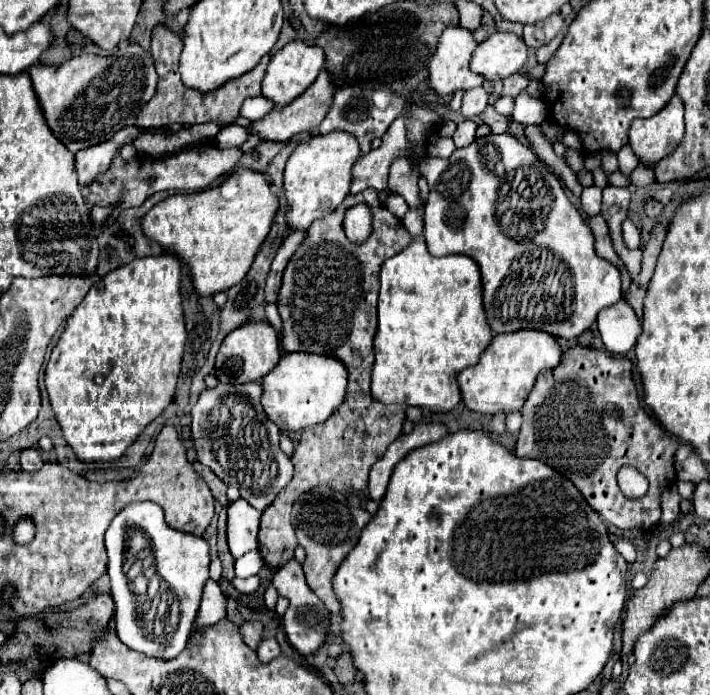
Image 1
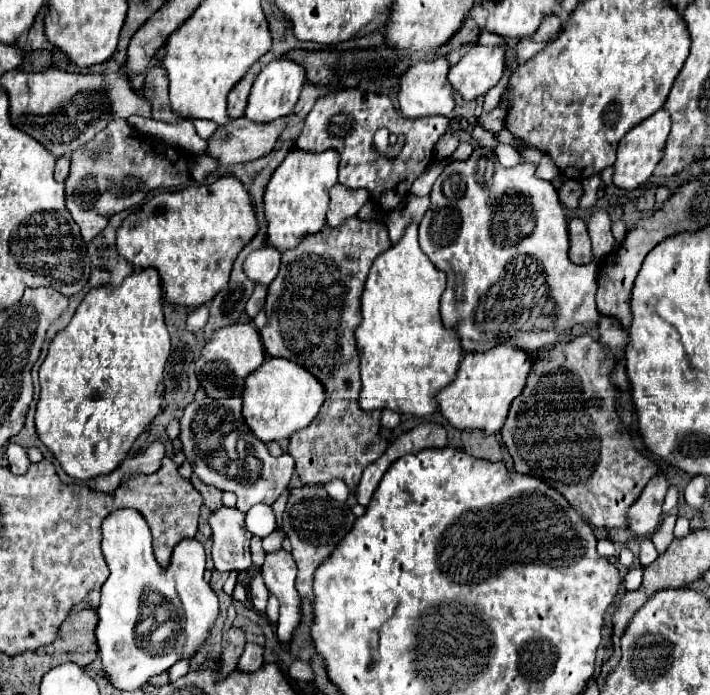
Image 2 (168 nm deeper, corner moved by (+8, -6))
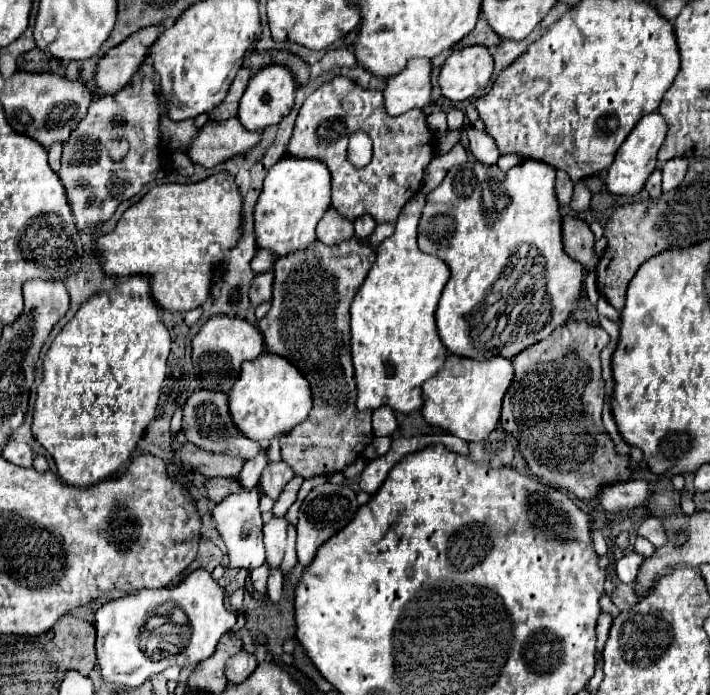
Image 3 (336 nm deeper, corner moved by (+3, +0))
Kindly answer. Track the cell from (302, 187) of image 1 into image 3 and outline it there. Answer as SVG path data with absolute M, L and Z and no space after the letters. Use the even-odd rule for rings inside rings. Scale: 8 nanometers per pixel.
M284 156L276 162L264 178L264 188L254 212L258 246L270 248L276 256L286 256L314 242L316 224L330 206L330 182L330 170L322 160Z

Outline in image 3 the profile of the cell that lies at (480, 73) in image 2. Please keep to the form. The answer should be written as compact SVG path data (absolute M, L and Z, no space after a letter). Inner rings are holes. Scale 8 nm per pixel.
M486 46L454 50L440 70L440 90L452 102L464 102L484 90L494 72L494 58Z

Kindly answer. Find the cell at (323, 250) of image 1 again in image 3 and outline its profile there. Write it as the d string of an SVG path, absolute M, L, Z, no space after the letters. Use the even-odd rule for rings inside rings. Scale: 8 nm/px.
M352 236L332 246L326 246L316 240L306 250L290 252L278 258L274 264L272 308L258 322L258 328L264 336L266 348L274 354L284 356L294 366L298 366L312 386L314 406L308 420L304 420L304 424L296 426L286 436L280 436L282 460L288 462L294 474L302 478L328 476L328 474L346 470L350 464L356 462L356 458L362 456L362 452L374 440L374 432L370 424L372 412L360 412L356 408L358 386L354 380L354 364L352 364L352 352L350 352L350 304L356 292L360 290L360 286L364 284L374 260L376 260L376 248L366 240Z

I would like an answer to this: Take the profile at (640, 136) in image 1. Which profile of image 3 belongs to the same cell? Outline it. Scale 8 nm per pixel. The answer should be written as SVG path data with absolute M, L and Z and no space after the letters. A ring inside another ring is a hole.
M660 112L646 114L634 126L634 130L628 134L628 138L624 140L624 144L616 152L616 160L612 162L612 166L608 170L606 188L610 192L618 194L618 196L634 196L634 194L638 194L644 188L644 182L648 180L648 176L656 168L656 154L658 154L664 138L666 138L666 132L668 132L668 124L664 120L664 116L660 116Z

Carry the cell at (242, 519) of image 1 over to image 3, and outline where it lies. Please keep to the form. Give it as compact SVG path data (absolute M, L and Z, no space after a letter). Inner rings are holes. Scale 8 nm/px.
M248 490L248 492L236 492L222 500L218 506L214 506L214 522L224 538L224 544L228 548L228 568L248 568L254 570L256 566L264 564L264 542L262 542L262 518L258 510L260 492Z

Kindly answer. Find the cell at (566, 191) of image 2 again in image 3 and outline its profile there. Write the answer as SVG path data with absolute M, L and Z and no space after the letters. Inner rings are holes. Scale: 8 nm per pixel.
M576 182L576 184L574 184L574 194L572 194L570 208L572 208L572 210L586 210L586 208L590 206L590 200L592 200L592 194L590 194L590 190L584 186L584 182Z

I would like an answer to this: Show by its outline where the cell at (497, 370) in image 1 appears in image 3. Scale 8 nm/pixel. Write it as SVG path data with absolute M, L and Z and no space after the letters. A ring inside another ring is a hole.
M448 354L446 366L438 372L438 376L430 378L422 386L424 396L422 414L430 424L440 426L466 442L480 442L498 426L502 398L508 386L512 384L512 378L514 378L512 360L504 356L494 356L490 360L474 360Z

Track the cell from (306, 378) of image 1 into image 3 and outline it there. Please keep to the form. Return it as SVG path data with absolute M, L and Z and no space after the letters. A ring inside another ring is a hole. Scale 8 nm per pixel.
M264 352L256 360L242 364L242 374L228 394L232 420L252 440L278 438L302 424L312 410L312 388L302 372L284 356Z

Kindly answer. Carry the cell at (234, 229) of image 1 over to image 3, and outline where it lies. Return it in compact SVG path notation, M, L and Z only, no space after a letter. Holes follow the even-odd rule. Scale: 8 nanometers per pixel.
M218 172L194 184L162 184L130 206L116 228L100 236L98 252L106 254L102 268L112 276L148 274L158 306L188 312L206 302L216 266L238 246L242 236L242 192L234 174Z

